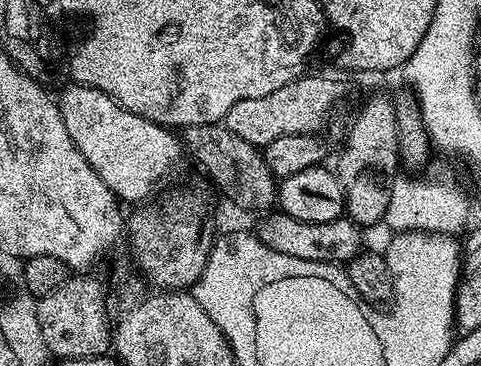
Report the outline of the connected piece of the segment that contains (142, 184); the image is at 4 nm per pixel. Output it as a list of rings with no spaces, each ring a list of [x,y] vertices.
[[[67,83],[63,94],[58,94],[57,104],[69,139],[73,139],[77,151],[85,155],[89,167],[97,171],[101,183],[105,183],[120,202],[146,202],[155,185],[161,184],[163,176],[178,163],[179,156],[184,156],[180,138],[176,134],[174,137],[170,128],[121,107],[107,93],[93,87]]]

